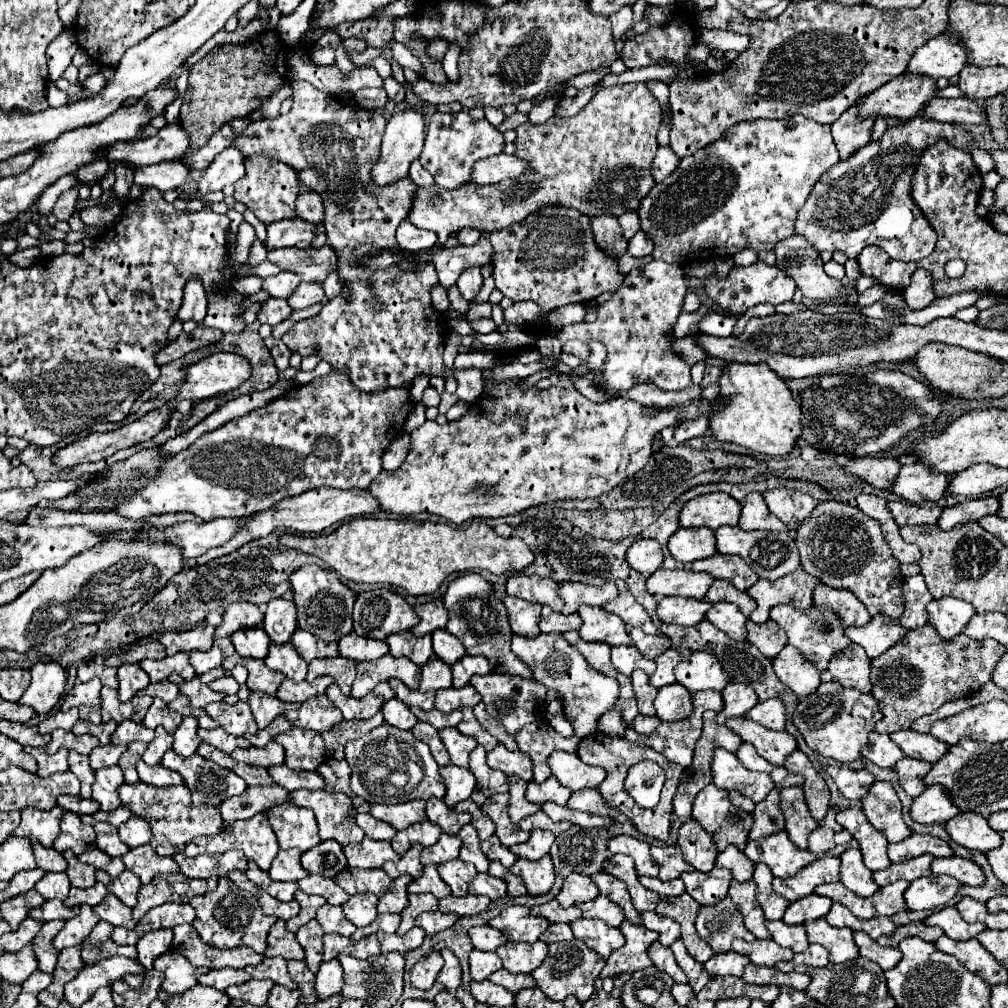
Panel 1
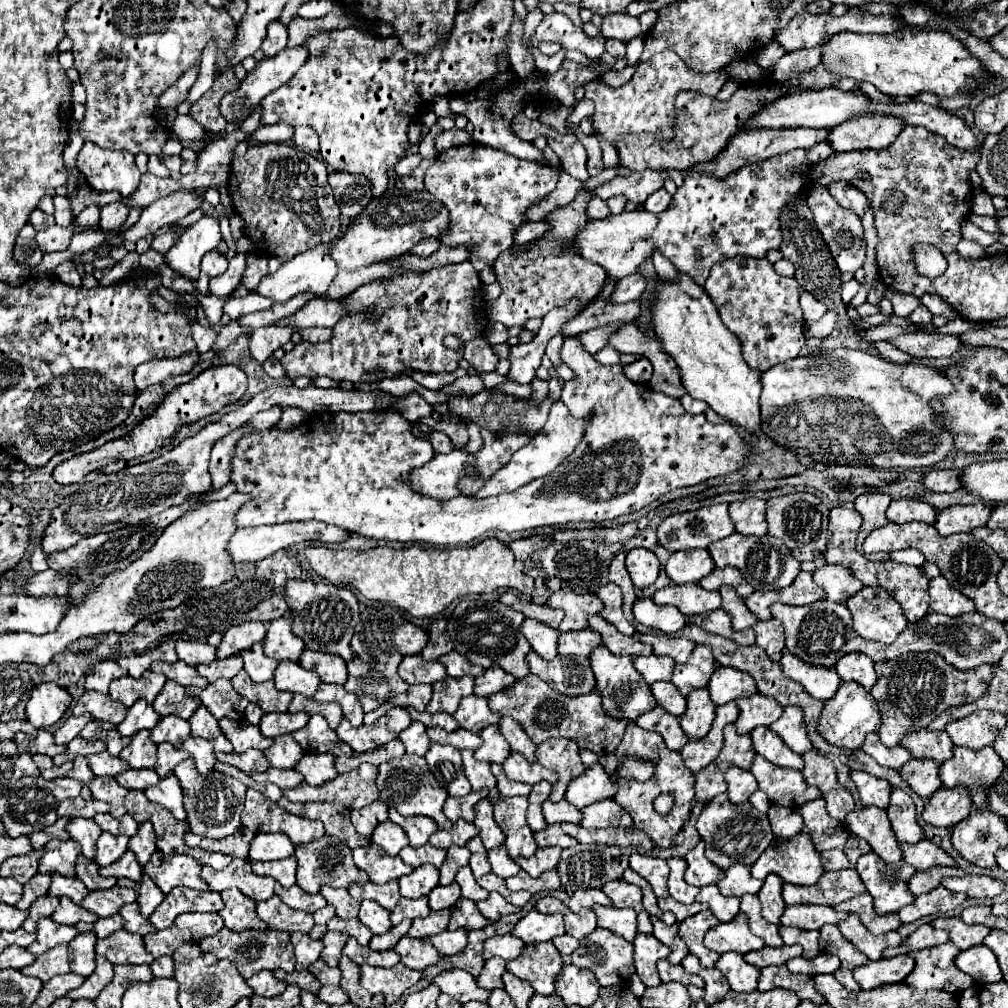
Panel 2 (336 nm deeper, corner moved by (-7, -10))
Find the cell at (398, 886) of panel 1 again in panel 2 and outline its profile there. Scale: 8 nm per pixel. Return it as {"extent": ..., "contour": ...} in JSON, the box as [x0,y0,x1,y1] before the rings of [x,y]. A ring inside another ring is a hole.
{"extent":[390,896,430,926],"contour":[[[426,896],[416,898],[416,900],[402,898],[402,900],[396,904],[396,908],[392,910],[390,920],[392,920],[392,924],[396,926],[396,924],[400,924],[404,918],[414,920],[414,918],[424,918],[424,916],[428,916],[428,914],[430,914],[430,908],[428,908],[428,898],[426,898]]]}

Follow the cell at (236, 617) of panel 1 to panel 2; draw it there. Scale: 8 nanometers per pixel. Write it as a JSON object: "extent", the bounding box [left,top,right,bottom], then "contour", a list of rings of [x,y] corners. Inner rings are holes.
{"extent":[216,622,266,658],"contour":[[[244,622],[244,624],[232,626],[224,634],[216,656],[218,658],[228,658],[232,654],[248,650],[248,648],[252,648],[252,644],[262,642],[264,636],[266,636],[266,626],[262,622]]]}

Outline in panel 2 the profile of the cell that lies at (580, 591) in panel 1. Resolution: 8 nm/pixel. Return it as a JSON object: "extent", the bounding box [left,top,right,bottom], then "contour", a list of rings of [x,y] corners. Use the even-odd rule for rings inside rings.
{"extent":[548,590,604,632],"contour":[[[564,590],[556,592],[548,600],[548,606],[560,608],[566,612],[564,620],[558,626],[558,632],[588,628],[588,618],[592,614],[600,614],[604,608],[604,604],[600,602],[600,598],[594,592],[576,594],[576,592],[564,592]]]}

